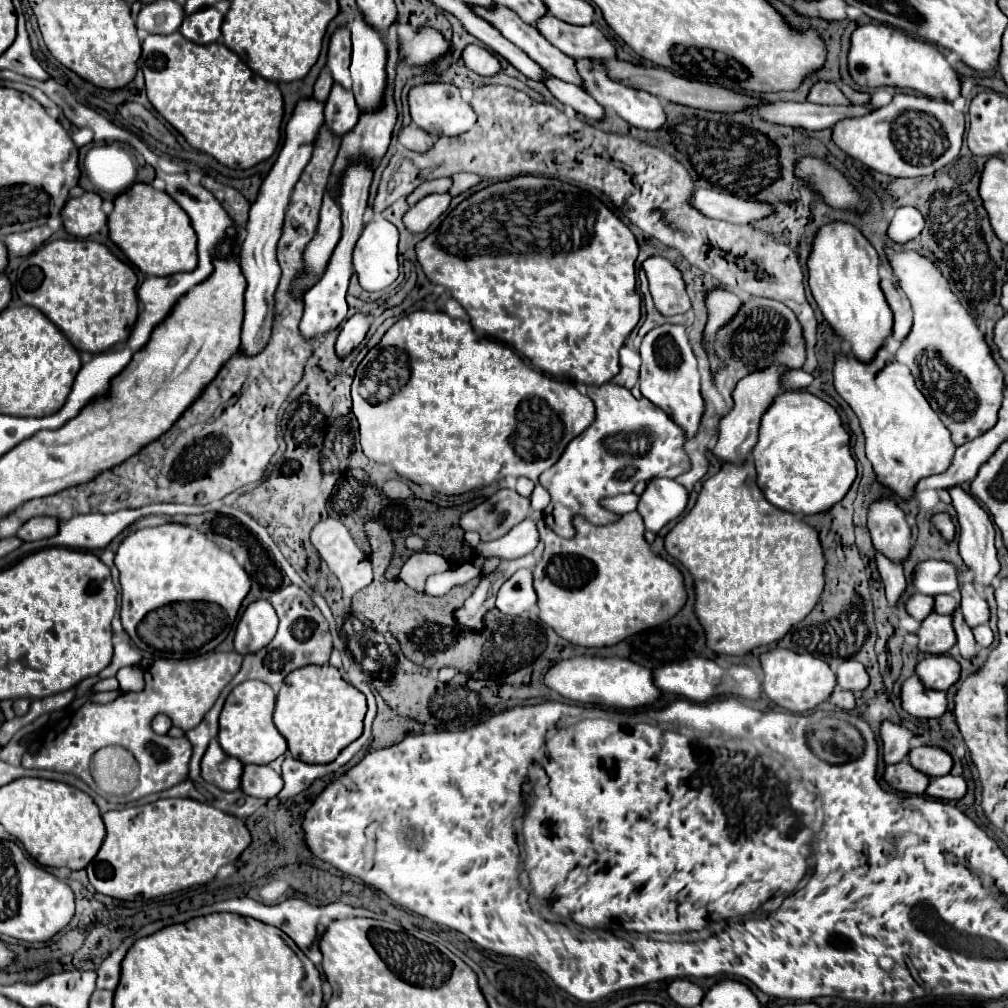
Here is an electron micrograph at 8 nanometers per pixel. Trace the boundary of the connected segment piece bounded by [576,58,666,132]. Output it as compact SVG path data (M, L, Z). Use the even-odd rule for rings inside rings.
M578 60L576 62L578 66L578 72L580 76L584 78L584 90L598 102L602 104L604 108L612 108L616 114L620 114L628 124L636 126L636 128L642 128L642 130L660 130L664 124L666 124L666 114L664 114L664 108L662 108L662 102L648 94L648 92L642 92L642 90L634 90L634 88L628 88L628 86L622 86L614 80L610 80L604 72L604 66L598 62L598 60Z

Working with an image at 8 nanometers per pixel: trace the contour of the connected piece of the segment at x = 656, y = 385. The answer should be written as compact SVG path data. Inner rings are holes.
M664 324L650 330L640 346L642 366L640 366L640 390L654 406L662 408L672 416L676 424L686 432L686 438L694 438L700 428L704 414L704 400L700 396L700 372L698 360L692 352L688 334L684 326Z

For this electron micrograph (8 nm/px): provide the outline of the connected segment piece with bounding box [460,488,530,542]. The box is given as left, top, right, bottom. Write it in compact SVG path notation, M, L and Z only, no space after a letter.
M498 490L488 500L468 510L460 518L464 530L474 530L480 534L482 542L492 542L502 538L518 522L522 522L530 512L530 500L514 490Z

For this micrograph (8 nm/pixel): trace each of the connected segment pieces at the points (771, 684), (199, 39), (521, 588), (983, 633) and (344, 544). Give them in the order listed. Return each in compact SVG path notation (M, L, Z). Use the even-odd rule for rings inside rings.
M776 648L762 654L760 662L764 670L764 680L762 680L764 694L784 710L798 714L814 710L818 704L826 702L834 692L836 674L830 670L830 666L824 660L814 658L812 654L796 654L784 648Z
M204 8L184 18L180 32L196 44L212 44L220 38L222 14L216 8Z
M518 570L514 576L510 576L502 584L496 598L496 608L510 616L518 616L530 610L534 604L536 604L536 592L532 588L530 570Z
M988 624L976 626L976 628L972 628L972 632L974 632L974 638L976 638L978 646L990 646L992 640L994 640L994 634L992 634L992 630L990 630Z
M334 518L320 520L314 526L314 530L310 532L310 542L318 550L320 558L328 564L330 572L340 580L340 584L342 584L342 596L346 600L350 600L356 592L360 592L362 588L366 588L372 582L372 566L370 566L368 556L362 550L358 550L358 546L354 544L348 528L340 520L334 520Z

